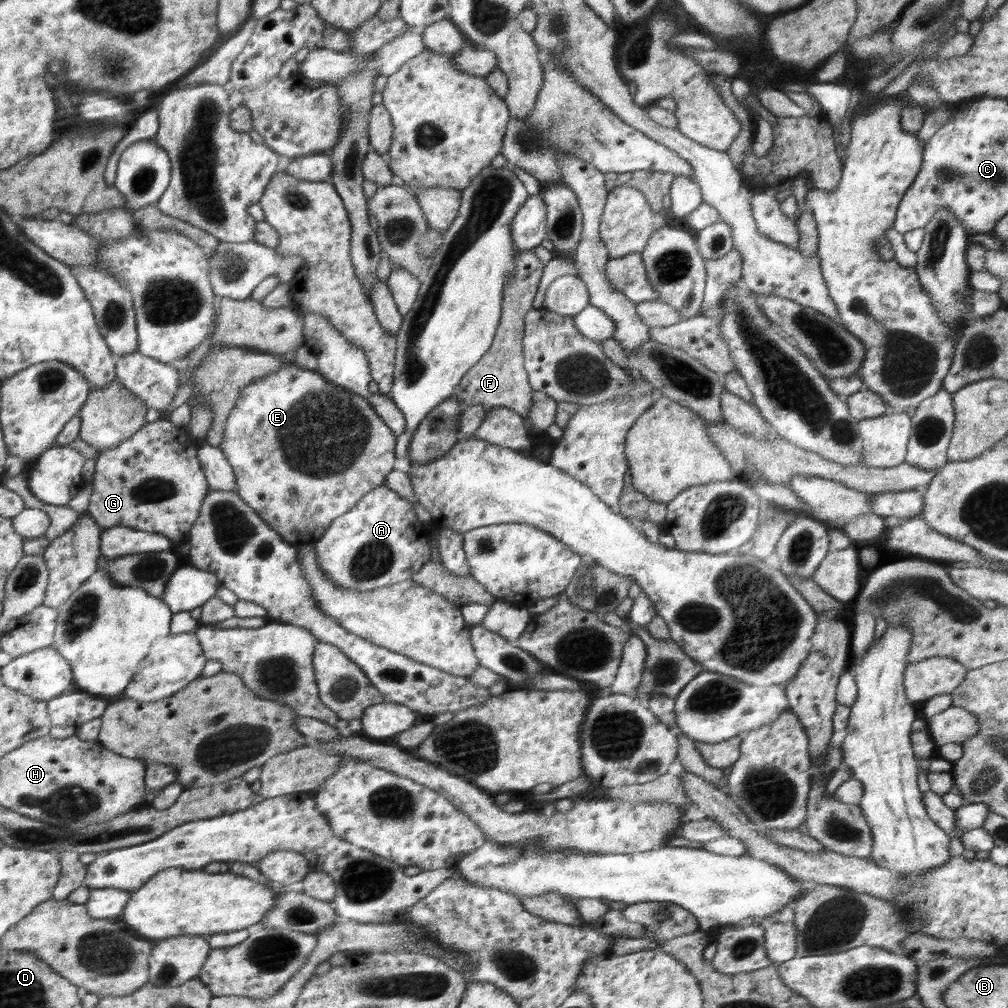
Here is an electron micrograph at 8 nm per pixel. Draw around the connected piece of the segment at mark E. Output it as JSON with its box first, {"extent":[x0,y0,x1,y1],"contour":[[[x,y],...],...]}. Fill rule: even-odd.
{"extent":[218,364,396,547],"contour":[[[296,364],[288,365],[274,375],[256,380],[243,390],[243,396],[239,397],[238,404],[232,409],[231,416],[228,417],[223,442],[218,447],[222,449],[224,456],[232,465],[236,477],[236,493],[239,497],[295,547],[315,544],[330,528],[332,521],[338,520],[343,514],[354,509],[371,490],[384,485],[386,477],[394,468],[394,460],[396,459],[394,453],[396,435],[393,434],[391,427],[379,417],[371,403],[351,390],[328,381],[318,371],[303,370]]]}

